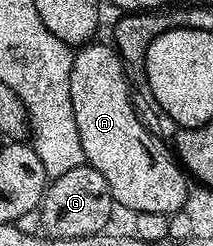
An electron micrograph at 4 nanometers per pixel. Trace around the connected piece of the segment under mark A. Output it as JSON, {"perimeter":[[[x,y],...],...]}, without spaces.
{"perimeter":[[[96,42],[81,46],[73,54],[70,73],[70,93],[76,114],[78,137],[82,141],[87,166],[98,169],[98,173],[106,177],[106,185],[110,185],[113,200],[119,206],[121,203],[129,213],[141,211],[175,216],[175,211],[180,213],[185,210],[190,190],[189,180],[174,158],[173,152],[140,124],[140,119],[132,108],[132,92],[120,56],[108,43],[106,45]]]}

